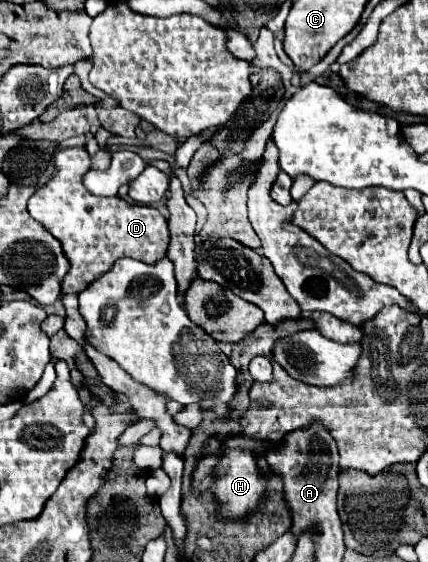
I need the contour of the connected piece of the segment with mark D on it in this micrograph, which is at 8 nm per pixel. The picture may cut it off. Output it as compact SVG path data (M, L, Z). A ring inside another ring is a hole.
M63 148L53 156L53 162L55 168L51 178L47 180L45 186L35 190L35 194L27 202L27 210L39 224L43 224L43 228L51 228L51 234L61 242L65 256L71 260L71 270L61 282L61 294L83 292L93 280L109 272L109 268L113 268L113 264L119 258L135 258L145 264L157 264L159 260L165 258L169 246L169 230L167 230L167 220L161 216L157 208L129 204L119 196L117 198L93 196L83 186L83 174L91 170L91 158L85 148Z

